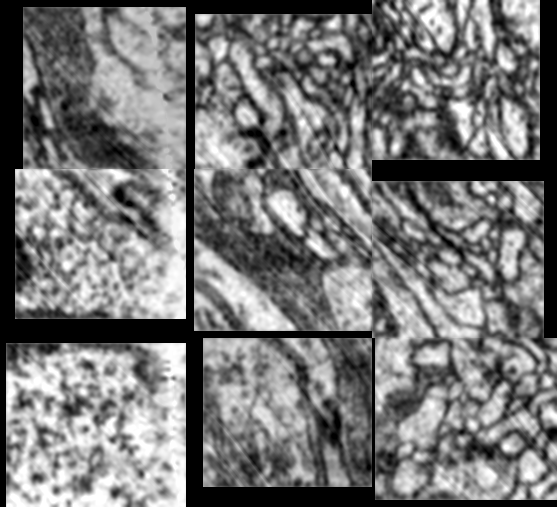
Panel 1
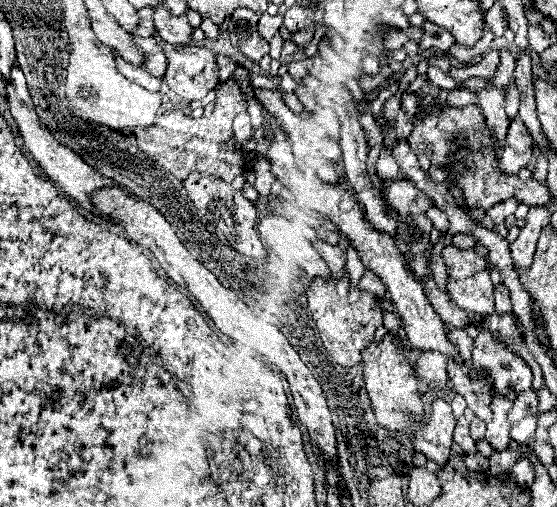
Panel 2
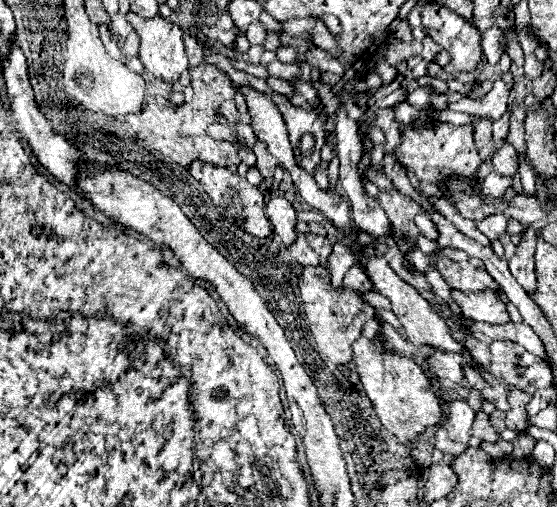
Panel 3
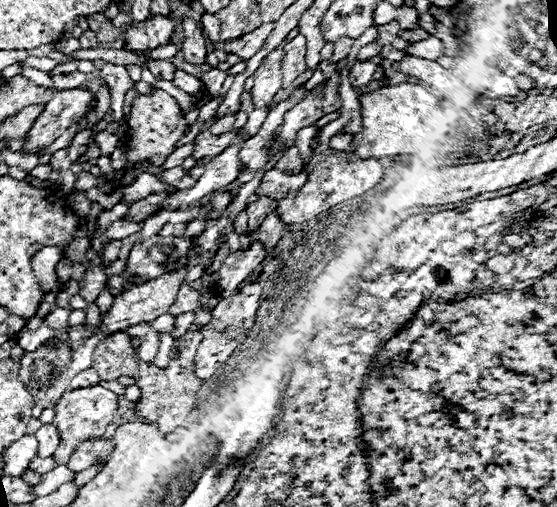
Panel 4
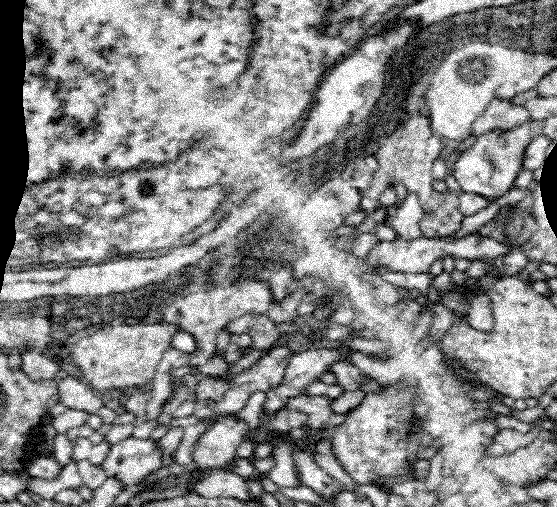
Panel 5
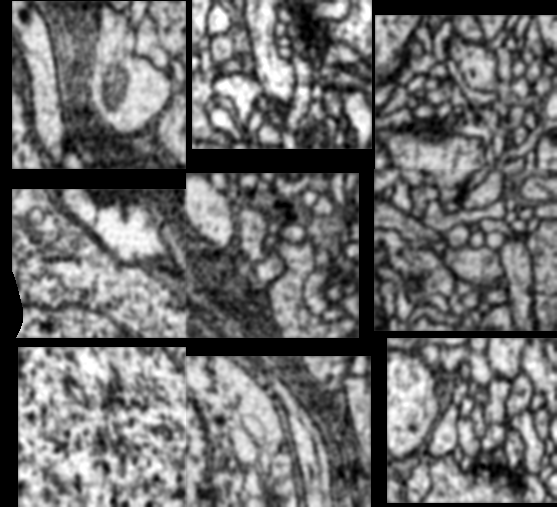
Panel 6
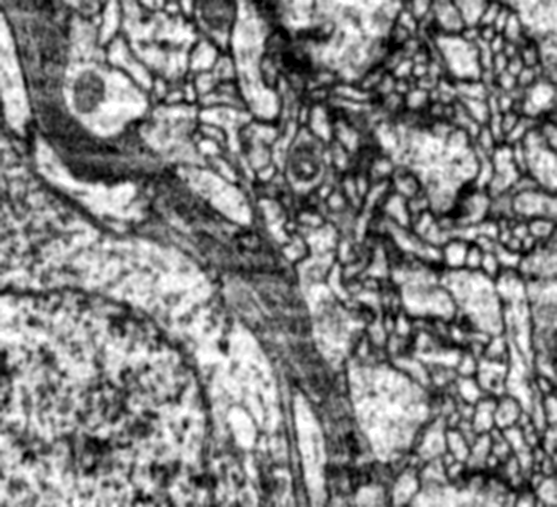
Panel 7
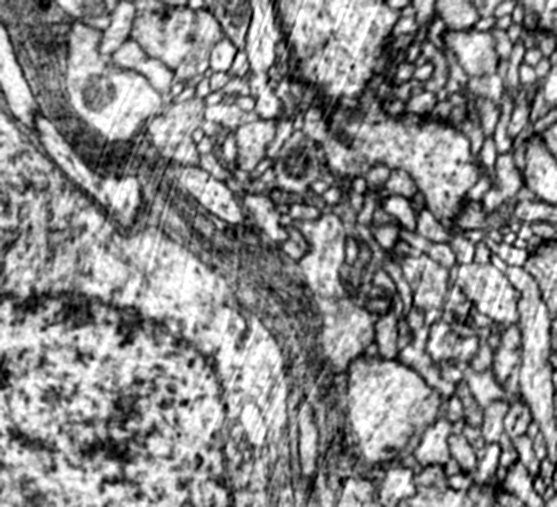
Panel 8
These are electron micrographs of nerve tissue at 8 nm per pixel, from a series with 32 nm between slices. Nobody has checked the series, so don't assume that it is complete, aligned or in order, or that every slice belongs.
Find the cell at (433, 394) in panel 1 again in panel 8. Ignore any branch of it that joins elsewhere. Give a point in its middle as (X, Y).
(433, 452)

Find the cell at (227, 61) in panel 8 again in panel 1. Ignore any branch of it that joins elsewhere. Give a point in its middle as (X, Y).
(220, 45)

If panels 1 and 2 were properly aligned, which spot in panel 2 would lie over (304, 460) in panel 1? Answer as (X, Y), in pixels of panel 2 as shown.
(302, 466)

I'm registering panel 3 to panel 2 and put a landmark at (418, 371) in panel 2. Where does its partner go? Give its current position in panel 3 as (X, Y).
(426, 370)

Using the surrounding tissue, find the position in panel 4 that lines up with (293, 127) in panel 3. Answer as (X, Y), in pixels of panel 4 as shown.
(145, 272)

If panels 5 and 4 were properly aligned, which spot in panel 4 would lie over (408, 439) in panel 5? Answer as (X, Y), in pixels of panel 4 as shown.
(126, 128)

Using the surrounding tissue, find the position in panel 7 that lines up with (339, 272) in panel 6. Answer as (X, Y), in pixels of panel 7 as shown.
(358, 263)

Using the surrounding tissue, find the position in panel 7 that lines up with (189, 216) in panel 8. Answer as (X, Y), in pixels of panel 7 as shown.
(194, 215)

